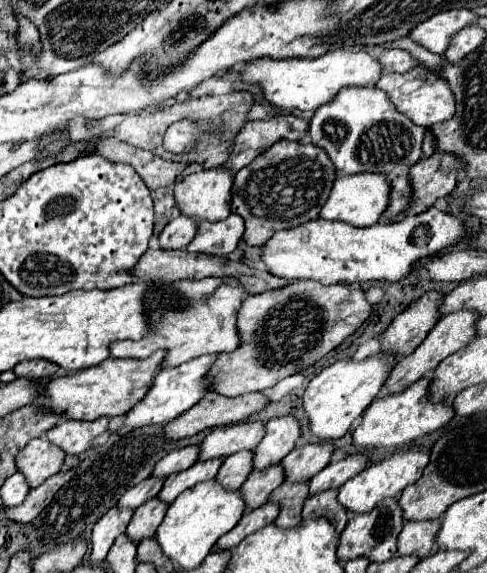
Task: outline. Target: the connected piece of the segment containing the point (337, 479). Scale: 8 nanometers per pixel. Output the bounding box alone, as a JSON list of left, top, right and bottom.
[310,455,368,495]

